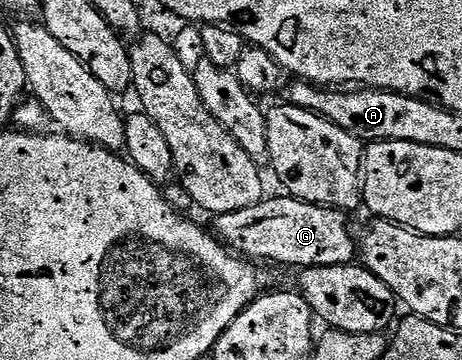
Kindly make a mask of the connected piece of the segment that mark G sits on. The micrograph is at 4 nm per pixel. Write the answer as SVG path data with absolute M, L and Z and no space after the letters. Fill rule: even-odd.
M288 194L280 195L270 200L262 198L243 210L217 216L212 231L236 255L253 262L274 260L277 264L290 264L296 270L354 263L359 244L349 233L344 211L308 204Z

